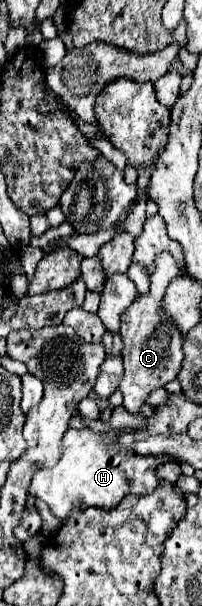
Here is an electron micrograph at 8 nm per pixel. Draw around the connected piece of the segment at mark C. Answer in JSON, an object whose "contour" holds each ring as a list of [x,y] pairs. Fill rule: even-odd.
{"contour":[[[161,252],[161,256],[157,256],[157,260],[155,260],[155,270],[149,276],[151,278],[149,292],[145,296],[139,294],[135,298],[135,302],[121,314],[121,336],[125,342],[121,356],[123,356],[125,376],[123,376],[119,388],[125,396],[123,406],[131,414],[137,414],[139,408],[145,404],[147,396],[153,390],[163,388],[167,382],[175,380],[181,370],[183,336],[181,336],[181,332],[177,332],[177,326],[173,324],[173,320],[169,320],[169,316],[165,316],[165,312],[161,312],[161,300],[165,296],[165,288],[179,274],[183,274],[183,270],[177,266],[173,256],[169,256],[169,252]]]}

